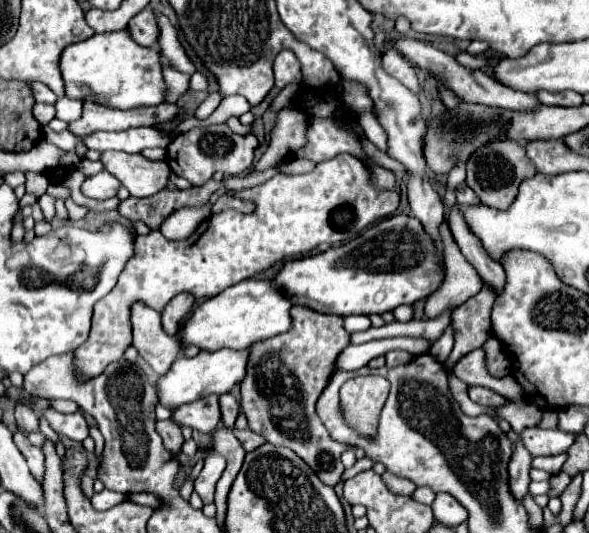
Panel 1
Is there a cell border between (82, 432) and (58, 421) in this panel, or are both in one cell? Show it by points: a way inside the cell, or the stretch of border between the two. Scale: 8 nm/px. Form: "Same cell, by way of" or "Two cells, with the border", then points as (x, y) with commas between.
Same cell, by way of (68, 430), (57, 425)

